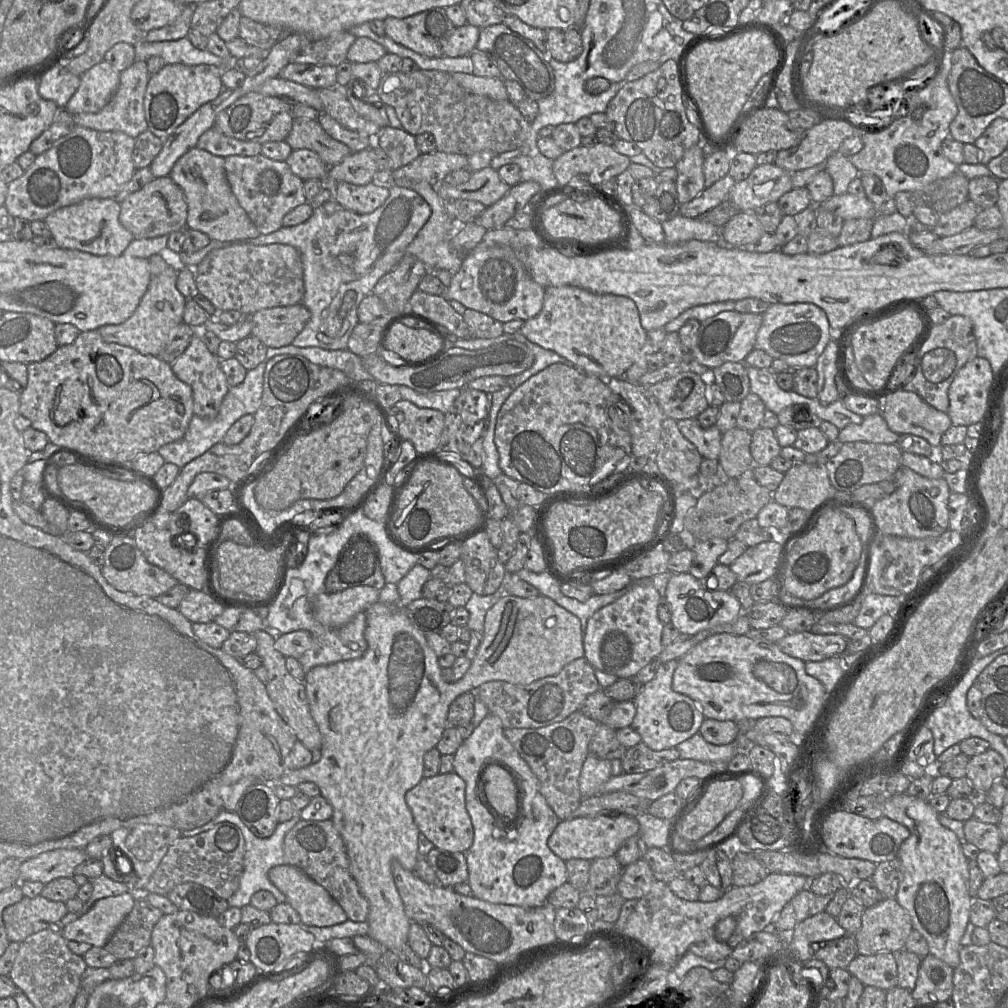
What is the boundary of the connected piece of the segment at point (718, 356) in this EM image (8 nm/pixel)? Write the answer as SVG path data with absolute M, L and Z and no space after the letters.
M736 310L723 311L700 322L697 336L687 358L693 358L710 369L725 362L744 362L755 348L756 337L762 324L762 315L739 313Z

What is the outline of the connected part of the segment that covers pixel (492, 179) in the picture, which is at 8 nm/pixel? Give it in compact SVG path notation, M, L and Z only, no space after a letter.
M489 167L472 172L469 181L460 185L442 182L437 187L438 194L446 201L472 200L491 206L501 199L510 189L503 182L498 171Z

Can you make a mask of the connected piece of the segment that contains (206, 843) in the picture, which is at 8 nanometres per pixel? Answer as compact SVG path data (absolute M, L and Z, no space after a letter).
M222 822L193 837L180 837L168 848L148 883L144 893L167 896L177 885L194 882L211 889L219 897L229 899L239 888L244 870L245 840L240 829Z

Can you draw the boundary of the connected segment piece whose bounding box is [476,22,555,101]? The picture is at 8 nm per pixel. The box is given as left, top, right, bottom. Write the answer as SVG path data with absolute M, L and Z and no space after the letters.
M505 23L480 28L476 50L485 52L496 63L501 78L516 81L527 97L539 101L549 96L555 87L555 75L549 63L549 53L544 53L528 38L513 31Z

